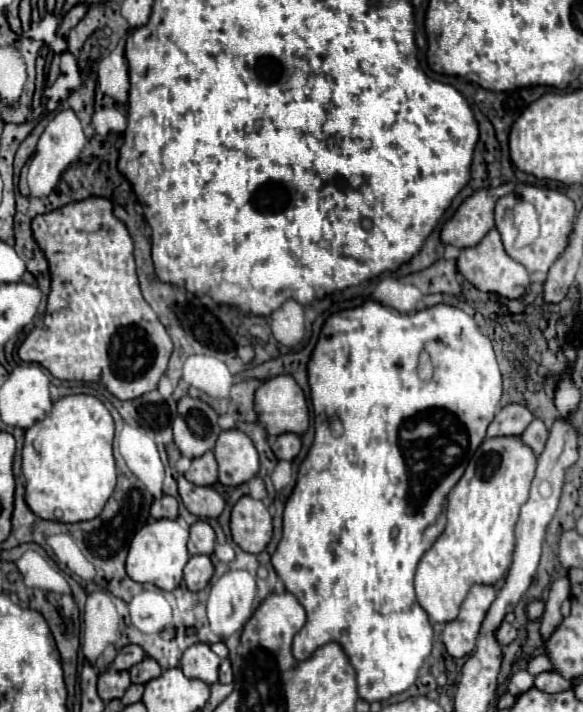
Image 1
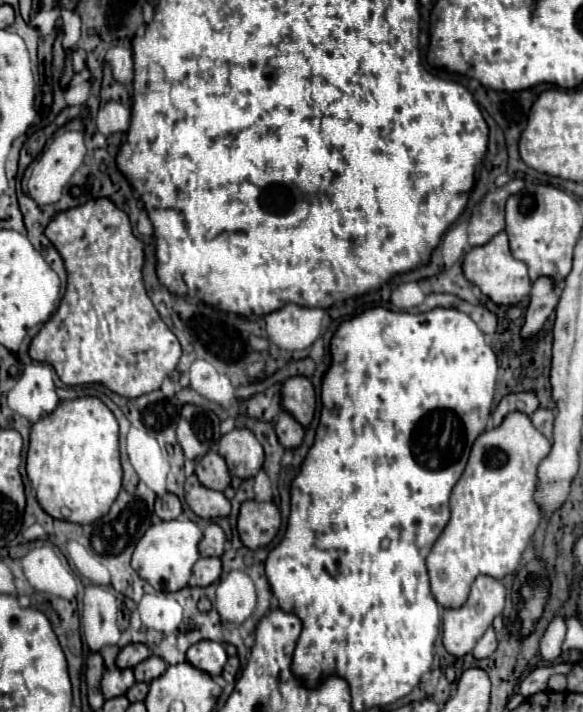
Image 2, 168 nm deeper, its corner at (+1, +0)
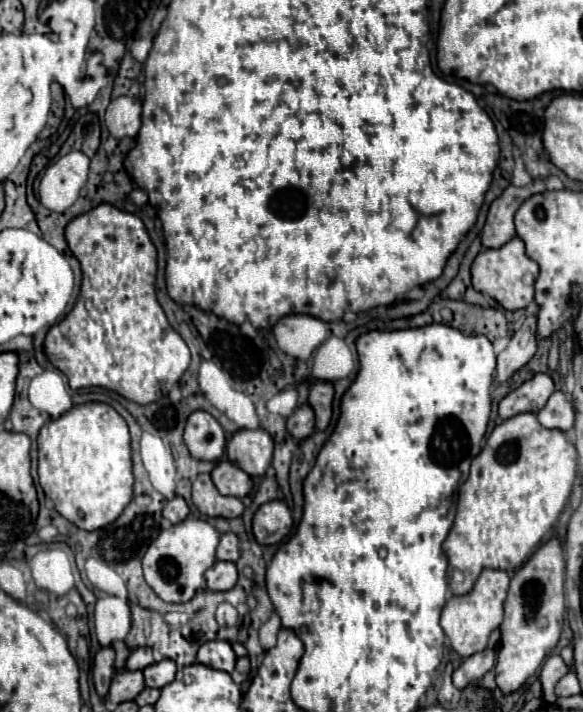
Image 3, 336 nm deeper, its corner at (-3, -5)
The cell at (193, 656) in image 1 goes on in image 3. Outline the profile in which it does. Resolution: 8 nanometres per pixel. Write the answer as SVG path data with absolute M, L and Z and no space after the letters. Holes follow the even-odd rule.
M209 641L197 653L197 661L203 663L203 665L207 665L207 667L213 667L213 669L233 673L237 655L231 649L231 643L229 641Z

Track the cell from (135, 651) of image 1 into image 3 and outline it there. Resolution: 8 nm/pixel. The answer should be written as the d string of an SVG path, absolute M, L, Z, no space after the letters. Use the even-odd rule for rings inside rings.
M139 647L139 649L133 649L131 651L131 655L127 659L127 669L129 671L137 671L137 669L149 667L151 663L155 663L153 653L151 653L151 647Z

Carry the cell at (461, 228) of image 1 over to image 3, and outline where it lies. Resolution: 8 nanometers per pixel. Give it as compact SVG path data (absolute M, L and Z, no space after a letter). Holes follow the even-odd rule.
M535 179L525 187L515 187L509 185L501 197L497 197L487 213L487 221L481 233L481 241L485 247L501 247L507 241L511 241L517 233L515 233L515 225L513 225L513 215L515 211L521 207L521 203L537 193L545 191L545 179Z

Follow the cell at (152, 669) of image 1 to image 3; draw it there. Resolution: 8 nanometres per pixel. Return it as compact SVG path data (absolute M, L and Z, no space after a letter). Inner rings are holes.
M163 659L163 661L153 663L147 669L143 669L145 685L161 689L175 679L175 673L177 673L177 665L173 663L173 659Z

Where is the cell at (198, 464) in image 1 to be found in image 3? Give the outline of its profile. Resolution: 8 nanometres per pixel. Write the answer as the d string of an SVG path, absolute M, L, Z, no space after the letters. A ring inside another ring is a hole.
M221 461L213 469L211 477L215 487L221 491L221 495L233 495L243 499L253 489L253 479L231 461Z

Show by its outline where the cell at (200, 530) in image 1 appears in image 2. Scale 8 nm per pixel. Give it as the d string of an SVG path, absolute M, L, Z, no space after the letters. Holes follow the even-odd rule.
M209 524L203 530L203 538L199 542L199 554L201 556L221 556L225 544L225 534L217 524Z

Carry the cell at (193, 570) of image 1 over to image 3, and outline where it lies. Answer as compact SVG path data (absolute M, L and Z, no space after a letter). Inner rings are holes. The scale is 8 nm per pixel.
M217 561L215 565L209 567L209 571L205 573L207 577L207 587L211 591L229 591L235 587L237 583L237 567L231 561Z

